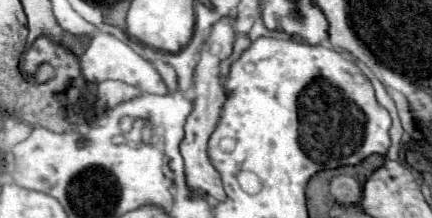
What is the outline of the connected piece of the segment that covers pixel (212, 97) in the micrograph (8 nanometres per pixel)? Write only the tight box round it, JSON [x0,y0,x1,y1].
[179,19,233,201]

